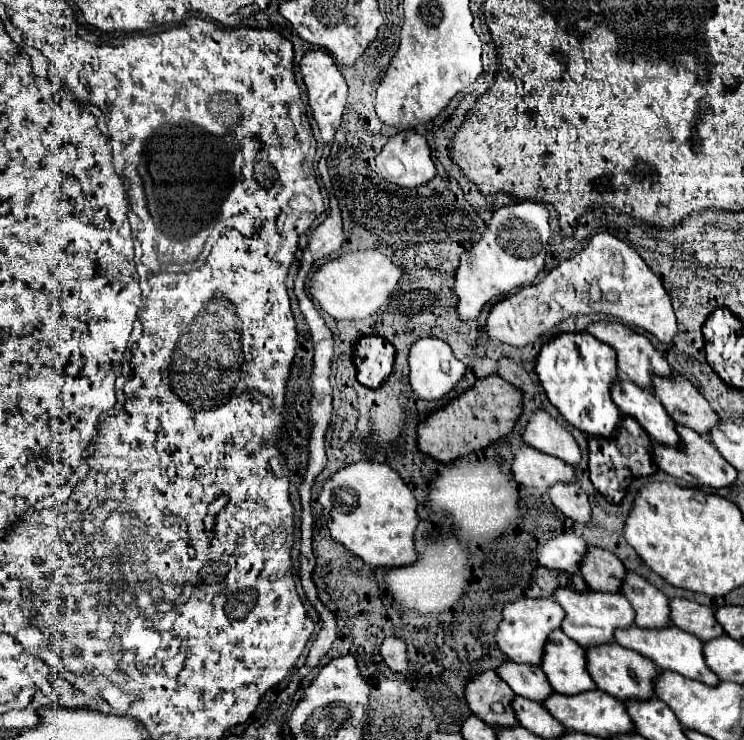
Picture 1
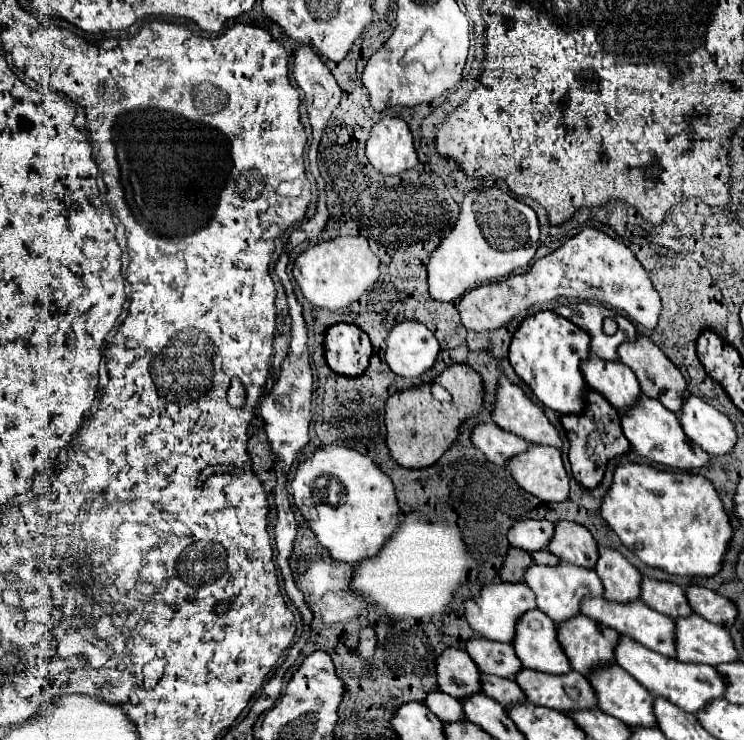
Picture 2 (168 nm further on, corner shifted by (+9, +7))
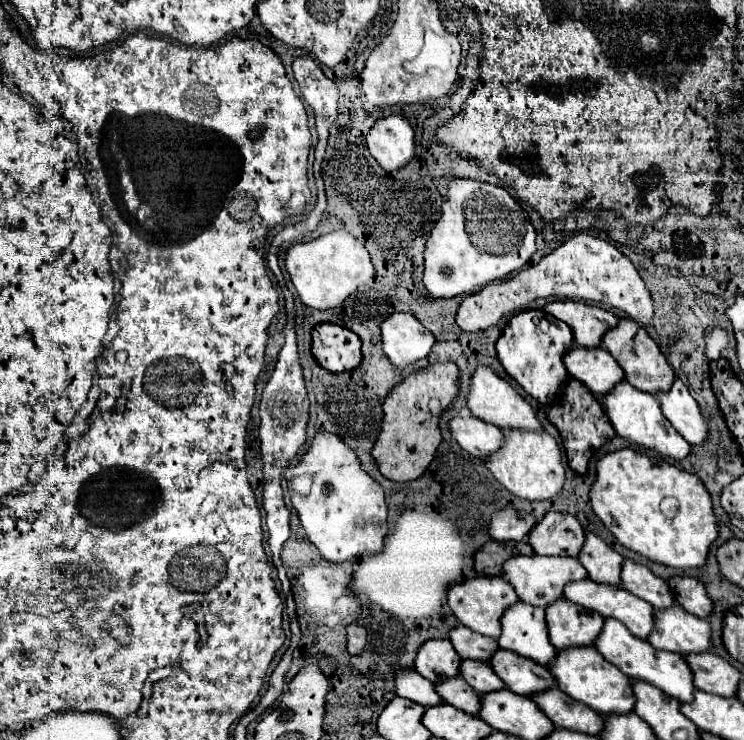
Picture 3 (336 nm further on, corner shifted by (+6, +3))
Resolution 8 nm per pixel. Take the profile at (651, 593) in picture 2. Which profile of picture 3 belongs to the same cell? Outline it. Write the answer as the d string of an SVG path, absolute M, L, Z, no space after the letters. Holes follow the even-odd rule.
M623 559L621 565L621 587L631 591L633 595L645 599L653 605L653 609L671 607L675 605L673 593L669 593L669 587L663 579L651 573L649 567L635 563L631 559Z

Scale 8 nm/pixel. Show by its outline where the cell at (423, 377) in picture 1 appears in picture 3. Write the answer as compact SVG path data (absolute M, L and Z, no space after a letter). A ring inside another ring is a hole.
M391 313L381 323L381 343L389 361L397 367L425 359L435 343L435 337L411 313Z

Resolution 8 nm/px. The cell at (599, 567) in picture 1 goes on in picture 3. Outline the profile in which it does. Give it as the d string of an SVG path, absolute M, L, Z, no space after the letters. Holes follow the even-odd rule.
M547 511L543 519L529 531L527 541L537 555L569 555L577 557L585 531L581 523L565 511Z

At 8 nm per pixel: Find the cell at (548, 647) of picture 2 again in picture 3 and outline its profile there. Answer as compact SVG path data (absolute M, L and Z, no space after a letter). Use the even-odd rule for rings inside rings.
M517 601L503 611L499 621L499 647L533 657L533 661L541 661L541 665L547 665L555 657L557 649L553 649L551 641L547 639L545 611L541 607Z

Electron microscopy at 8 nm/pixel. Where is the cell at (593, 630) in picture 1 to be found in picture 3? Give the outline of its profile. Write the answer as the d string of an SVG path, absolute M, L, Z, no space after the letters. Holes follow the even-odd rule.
M513 555L509 561L503 563L503 575L505 579L511 583L511 587L515 589L517 597L525 603L531 605L549 605L549 601L555 601L561 595L561 589L565 587L565 583L569 581L579 581L579 579L587 579L585 569L581 569L581 563L573 557L539 557L539 555Z

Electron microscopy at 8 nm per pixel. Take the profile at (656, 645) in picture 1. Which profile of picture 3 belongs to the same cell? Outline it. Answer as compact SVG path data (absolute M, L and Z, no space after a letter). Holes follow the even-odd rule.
M581 579L581 581L569 581L565 585L565 589L563 589L563 595L569 601L573 601L573 603L585 607L585 609L593 609L593 611L601 613L603 617L619 619L633 635L637 635L641 639L647 639L649 631L653 629L653 607L647 601L639 599L637 595L629 593L623 587L615 587L615 585L607 585L607 583L597 583L593 579Z

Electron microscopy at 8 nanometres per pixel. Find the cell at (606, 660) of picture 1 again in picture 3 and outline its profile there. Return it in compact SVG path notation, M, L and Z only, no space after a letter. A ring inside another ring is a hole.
M561 597L545 607L545 621L549 629L549 641L555 649L567 649L567 645L593 645L597 633L603 627L603 617L589 609L581 609L581 605L573 605L573 601Z

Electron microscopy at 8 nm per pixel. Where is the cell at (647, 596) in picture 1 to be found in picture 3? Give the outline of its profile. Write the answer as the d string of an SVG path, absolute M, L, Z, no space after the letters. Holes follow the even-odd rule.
M585 531L585 543L577 559L585 567L589 579L599 581L599 583L619 585L623 557L611 547L607 547L605 541L599 539L595 533Z

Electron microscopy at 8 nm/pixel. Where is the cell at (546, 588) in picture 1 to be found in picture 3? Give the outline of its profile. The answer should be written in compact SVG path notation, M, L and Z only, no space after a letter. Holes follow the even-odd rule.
M487 541L475 553L475 573L477 575L501 575L501 565L513 555L513 549L507 543Z

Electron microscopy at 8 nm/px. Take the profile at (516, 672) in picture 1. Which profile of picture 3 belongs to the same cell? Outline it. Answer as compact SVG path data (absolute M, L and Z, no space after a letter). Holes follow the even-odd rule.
M461 623L449 631L449 641L453 643L461 659L477 659L487 663L493 655L493 649L497 649L497 641L479 635Z

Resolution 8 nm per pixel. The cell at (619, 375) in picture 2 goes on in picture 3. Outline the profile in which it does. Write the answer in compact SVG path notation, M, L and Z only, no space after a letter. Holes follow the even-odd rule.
M575 345L565 353L563 365L567 373L587 385L595 397L603 397L625 377L617 361L603 347L591 349Z

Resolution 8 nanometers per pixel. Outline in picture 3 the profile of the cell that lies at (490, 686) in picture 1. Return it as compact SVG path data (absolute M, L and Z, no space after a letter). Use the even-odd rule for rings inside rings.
M429 639L415 655L415 669L429 681L435 681L437 677L457 677L459 663L461 657L457 657L449 639Z

